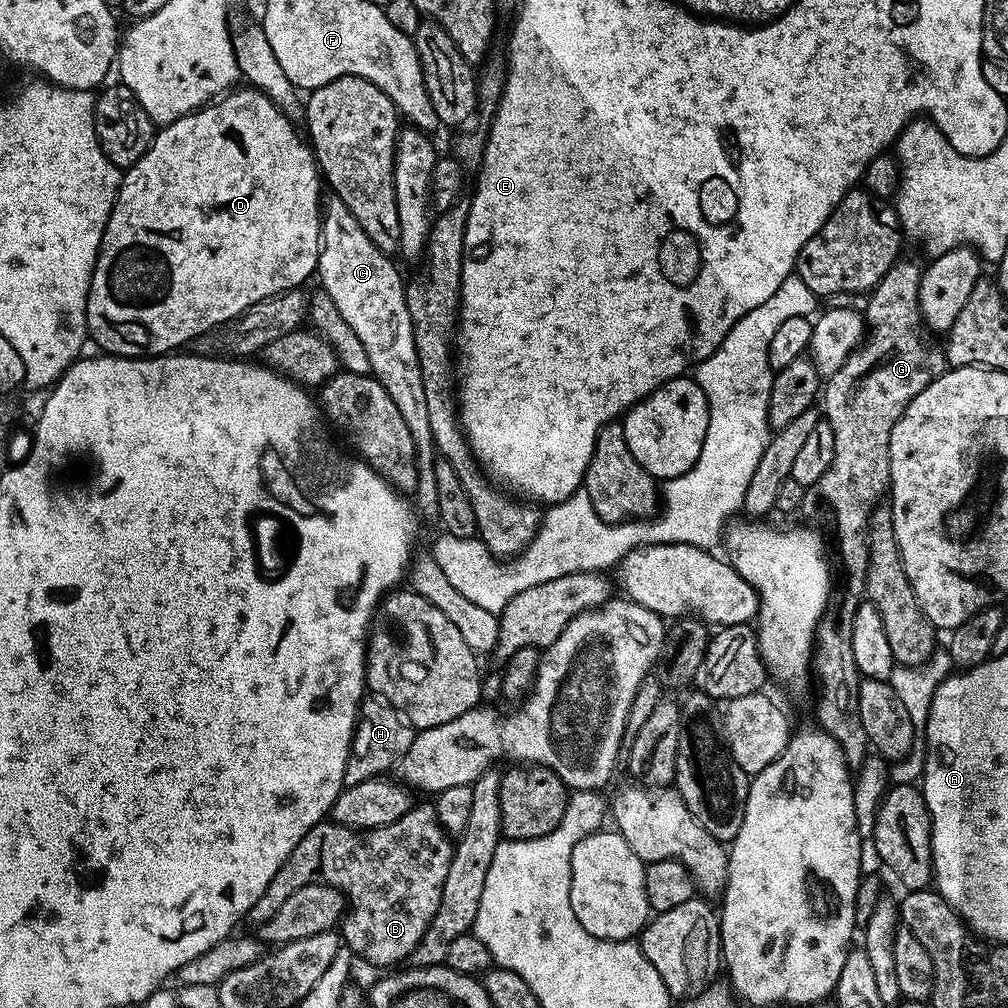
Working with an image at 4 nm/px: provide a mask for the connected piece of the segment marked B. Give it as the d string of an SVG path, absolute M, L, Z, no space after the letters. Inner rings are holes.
M417 803L406 814L402 814L398 822L384 828L357 830L331 822L318 823L300 839L298 846L294 846L290 858L282 862L278 874L270 878L270 886L266 886L262 898L258 898L254 906L250 906L247 923L250 922L253 926L265 924L267 920L274 918L278 906L282 906L282 902L286 902L286 898L290 898L294 890L302 890L302 886L311 884L325 884L337 888L350 905L350 911L342 921L342 940L347 951L353 957L360 959L361 956L366 963L373 964L376 968L384 968L380 970L391 969L396 966L391 964L396 964L399 960L407 961L418 946L422 934L426 934L440 905L453 847L453 841L440 825L439 816L431 803Z

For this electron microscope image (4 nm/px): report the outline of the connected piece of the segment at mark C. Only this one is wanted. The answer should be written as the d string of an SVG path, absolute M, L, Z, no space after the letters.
M332 194L323 201L322 219L320 221L320 257L316 263L318 269L319 287L338 306L338 314L346 318L350 330L358 334L362 346L366 346L366 358L370 358L372 367L371 375L394 398L394 406L402 413L402 419L410 431L410 438L414 443L414 466L417 467L418 484L412 493L415 509L423 520L437 521L440 517L438 510L438 488L435 481L434 466L438 459L438 453L433 442L433 434L430 431L430 417L426 415L426 390L422 386L422 366L418 366L418 350L414 346L414 330L410 322L410 310L406 306L406 294L404 286L405 277L400 277L396 269L393 257L389 253L378 250L370 238L366 238L366 230L358 226L358 218L350 214L346 202Z

